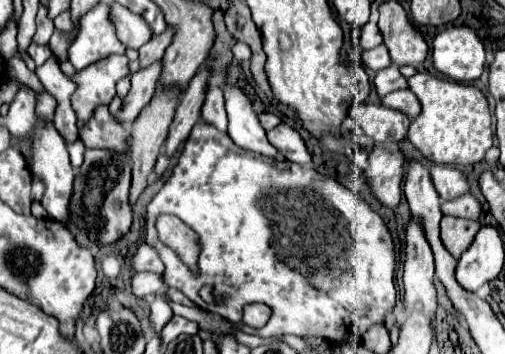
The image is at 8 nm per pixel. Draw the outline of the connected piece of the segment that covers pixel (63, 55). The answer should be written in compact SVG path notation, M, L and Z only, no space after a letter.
M54 33L50 37L50 49L58 61L68 61L68 47L72 41L74 41L74 37L68 37L62 33Z

